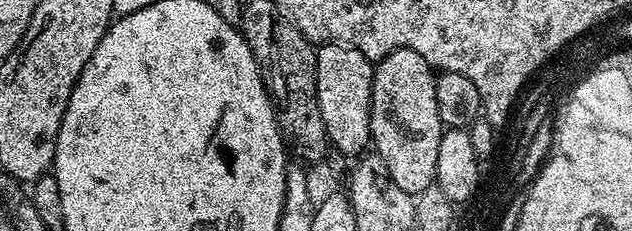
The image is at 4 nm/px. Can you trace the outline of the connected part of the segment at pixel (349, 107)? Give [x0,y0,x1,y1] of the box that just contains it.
[316,42,374,156]

